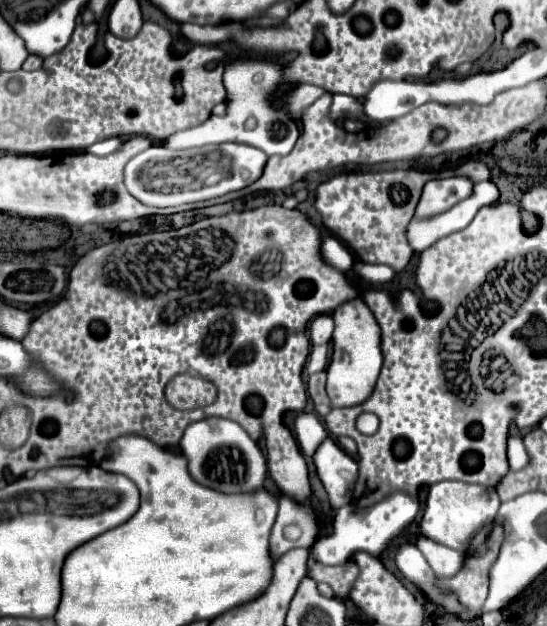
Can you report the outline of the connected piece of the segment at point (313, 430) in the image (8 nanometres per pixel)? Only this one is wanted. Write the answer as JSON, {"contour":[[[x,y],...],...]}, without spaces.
{"contour":[[[300,413],[294,423],[294,433],[301,451],[308,457],[312,457],[320,447],[320,441],[328,437],[328,431],[322,431],[322,423],[310,413]]]}

